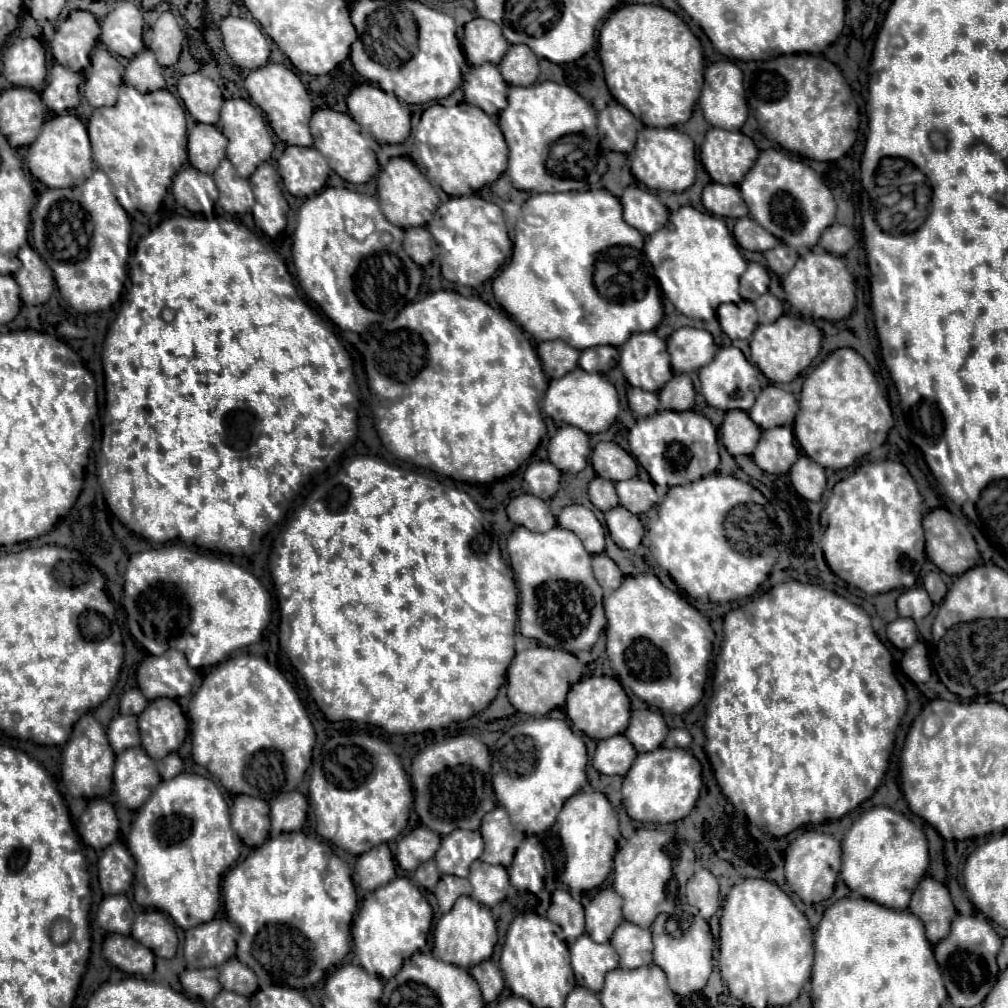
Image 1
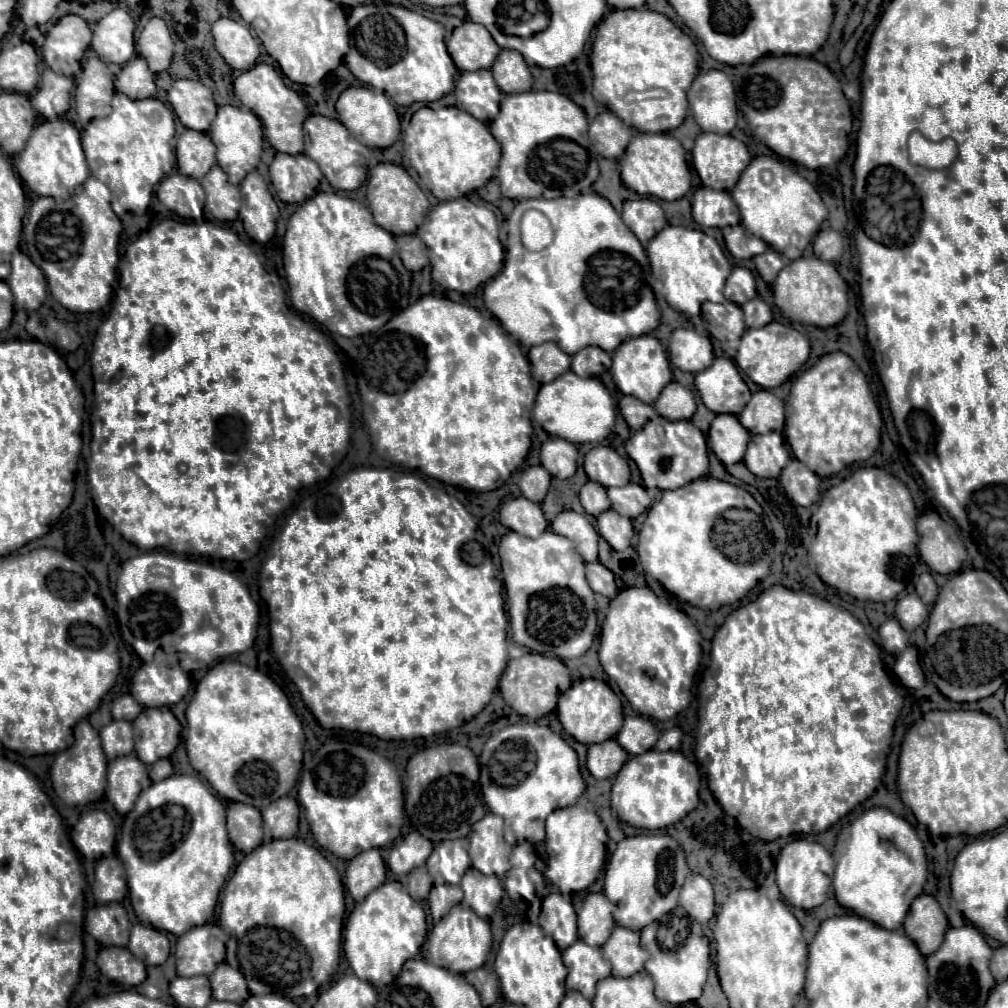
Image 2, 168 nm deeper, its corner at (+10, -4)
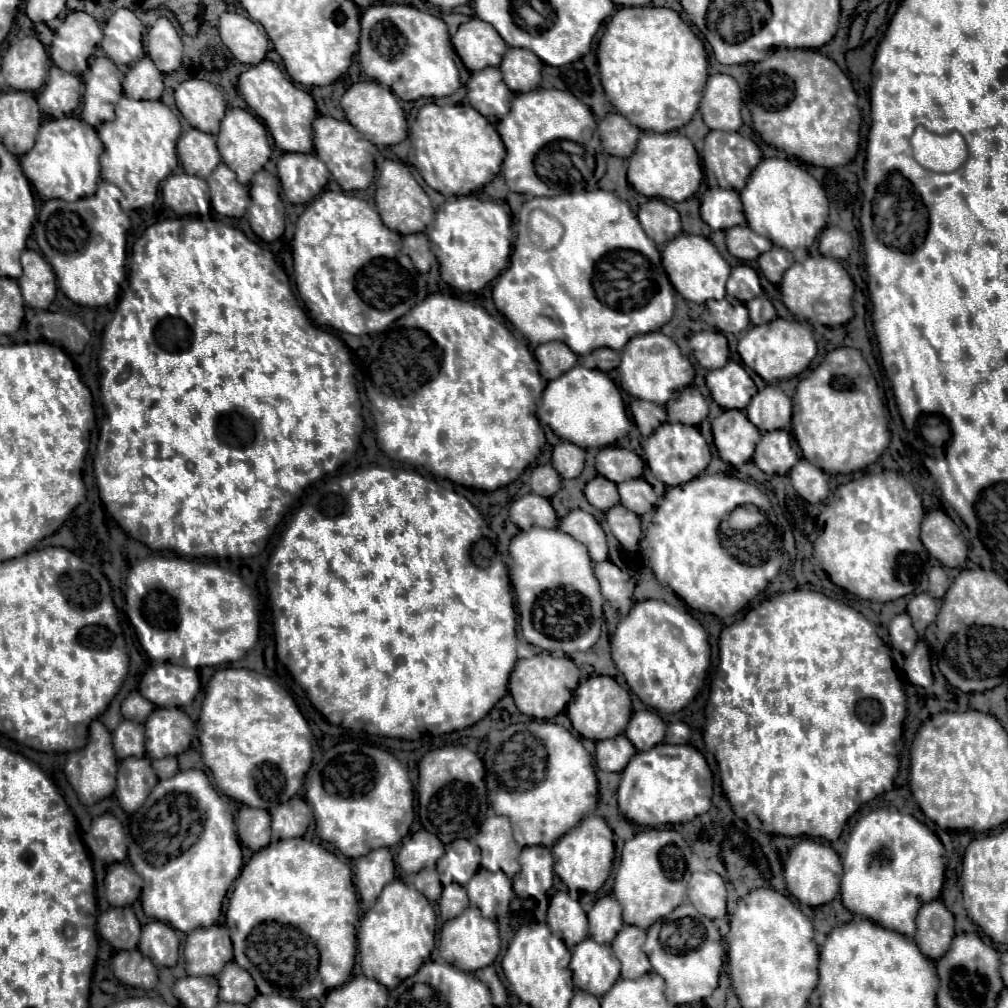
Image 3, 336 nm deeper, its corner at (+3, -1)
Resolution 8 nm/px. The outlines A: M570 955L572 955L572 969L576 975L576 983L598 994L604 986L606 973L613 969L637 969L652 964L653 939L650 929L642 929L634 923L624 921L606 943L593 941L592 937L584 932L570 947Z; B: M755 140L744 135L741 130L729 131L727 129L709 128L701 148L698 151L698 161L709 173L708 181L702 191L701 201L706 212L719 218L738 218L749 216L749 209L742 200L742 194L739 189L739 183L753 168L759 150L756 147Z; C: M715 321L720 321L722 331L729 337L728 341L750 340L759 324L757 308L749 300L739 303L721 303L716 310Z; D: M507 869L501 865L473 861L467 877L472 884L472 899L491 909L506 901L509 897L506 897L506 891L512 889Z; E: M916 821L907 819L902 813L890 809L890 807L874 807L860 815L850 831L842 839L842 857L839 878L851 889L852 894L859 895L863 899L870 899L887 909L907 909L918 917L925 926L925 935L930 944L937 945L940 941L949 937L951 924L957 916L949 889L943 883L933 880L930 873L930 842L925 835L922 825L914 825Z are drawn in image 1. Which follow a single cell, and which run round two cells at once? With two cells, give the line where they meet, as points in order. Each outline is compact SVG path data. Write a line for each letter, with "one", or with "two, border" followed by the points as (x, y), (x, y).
A: two, border (609, 941), (618, 956), (618, 964), (622, 968)
B: two, border (709, 180), (722, 184), (736, 184), (738, 186)
C: one
D: one
E: two, border (928, 875), (914, 889), (907, 908)

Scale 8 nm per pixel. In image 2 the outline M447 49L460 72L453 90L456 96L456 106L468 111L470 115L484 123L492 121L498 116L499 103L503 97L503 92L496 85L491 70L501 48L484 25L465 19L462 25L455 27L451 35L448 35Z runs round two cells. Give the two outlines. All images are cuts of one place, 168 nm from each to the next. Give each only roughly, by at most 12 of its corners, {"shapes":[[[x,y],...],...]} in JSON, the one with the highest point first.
{"shapes":[[[469,19],[448,35],[460,73],[491,69],[501,51]],[[491,69],[461,72],[456,106],[488,123],[503,92]]]}

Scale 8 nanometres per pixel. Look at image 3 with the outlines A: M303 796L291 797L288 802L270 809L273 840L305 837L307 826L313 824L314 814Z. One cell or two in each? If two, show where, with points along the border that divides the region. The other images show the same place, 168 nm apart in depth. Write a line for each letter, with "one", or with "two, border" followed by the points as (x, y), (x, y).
A: one

